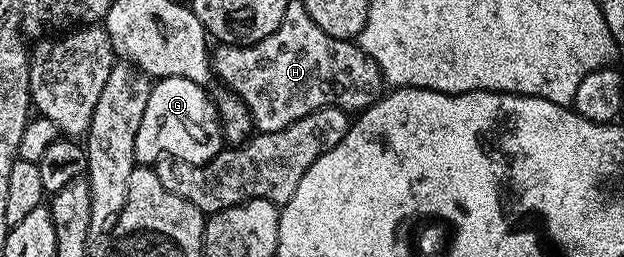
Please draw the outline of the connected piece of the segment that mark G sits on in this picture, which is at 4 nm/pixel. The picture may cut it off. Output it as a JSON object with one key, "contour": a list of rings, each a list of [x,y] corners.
{"contour":[[[163,78],[162,80],[157,80],[153,84],[153,89],[151,90],[151,98],[147,98],[147,106],[143,110],[143,122],[139,122],[139,134],[135,134],[135,161],[141,166],[153,166],[156,165],[157,159],[161,156],[174,156],[179,158],[183,162],[191,162],[192,164],[205,164],[207,161],[216,156],[218,152],[221,151],[223,147],[223,137],[221,134],[221,119],[217,113],[217,106],[212,95],[208,96],[206,89],[200,84],[191,82],[187,78]]]}

